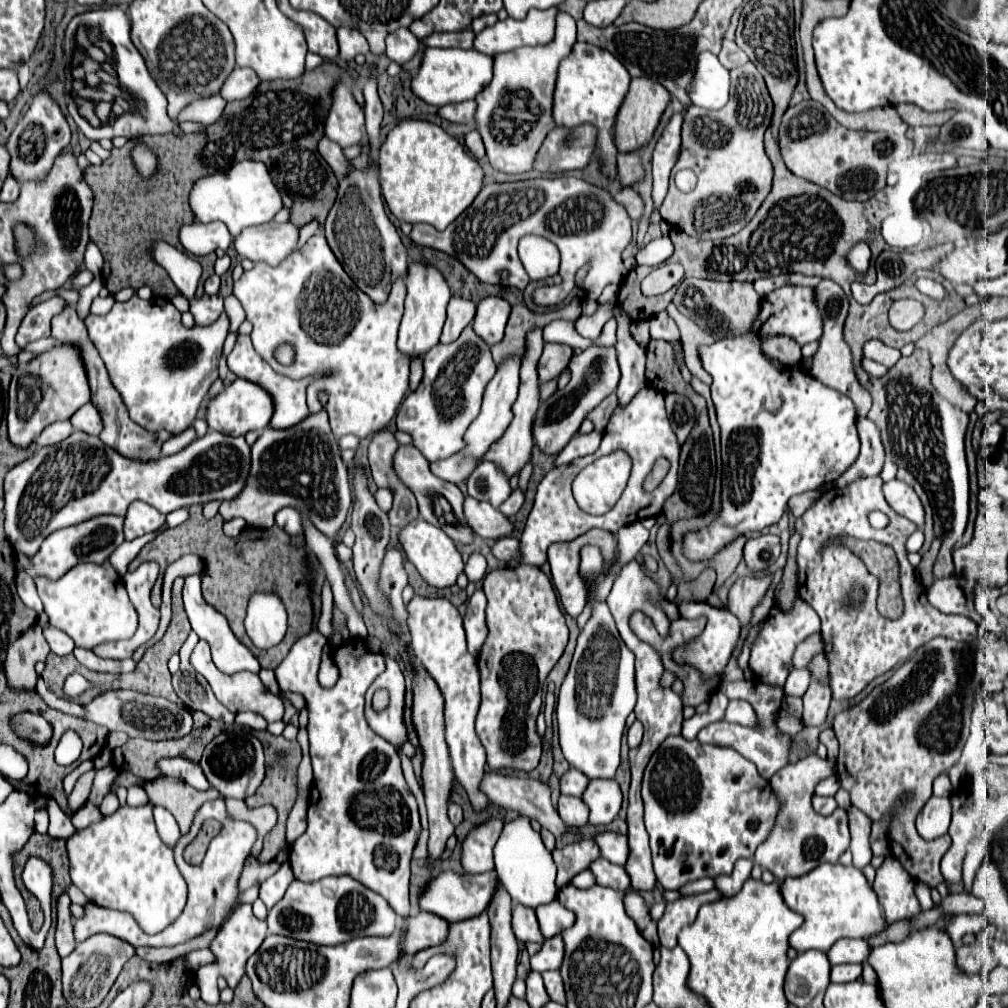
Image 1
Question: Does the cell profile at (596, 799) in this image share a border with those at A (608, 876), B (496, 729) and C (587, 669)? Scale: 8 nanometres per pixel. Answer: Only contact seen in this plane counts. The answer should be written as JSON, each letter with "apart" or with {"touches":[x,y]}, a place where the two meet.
{"A":"apart","B":"apart","C":{"touches":[601,778]}}

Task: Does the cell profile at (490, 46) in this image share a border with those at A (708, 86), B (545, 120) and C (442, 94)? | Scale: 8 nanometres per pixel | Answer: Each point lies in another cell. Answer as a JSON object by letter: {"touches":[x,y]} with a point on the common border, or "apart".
{"A":"apart","B":{"touches":[533,45]},"C":{"touches":[483,53]}}

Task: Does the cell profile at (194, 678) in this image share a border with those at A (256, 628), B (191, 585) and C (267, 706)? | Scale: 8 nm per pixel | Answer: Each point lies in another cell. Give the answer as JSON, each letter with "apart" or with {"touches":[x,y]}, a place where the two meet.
{"A":"apart","B":{"touches":[196,634]},"C":{"touches":[208,681]}}

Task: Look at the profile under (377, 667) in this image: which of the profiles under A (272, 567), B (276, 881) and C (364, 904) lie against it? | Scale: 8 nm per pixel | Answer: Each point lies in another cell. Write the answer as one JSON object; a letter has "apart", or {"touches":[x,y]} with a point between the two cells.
{"A":{"touches":[291,647]},"B":{"touches":[291,870]},"C":{"touches":[356,881]}}

